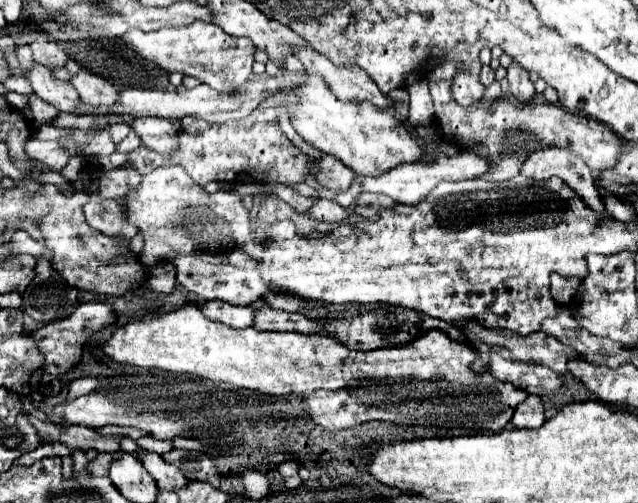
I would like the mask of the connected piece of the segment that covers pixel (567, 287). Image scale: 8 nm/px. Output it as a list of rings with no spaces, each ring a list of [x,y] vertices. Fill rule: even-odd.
[[[554,276],[552,284],[550,284],[550,294],[558,304],[566,304],[566,302],[570,302],[570,298],[572,298],[576,288],[578,288],[576,278],[564,280],[564,276]]]

